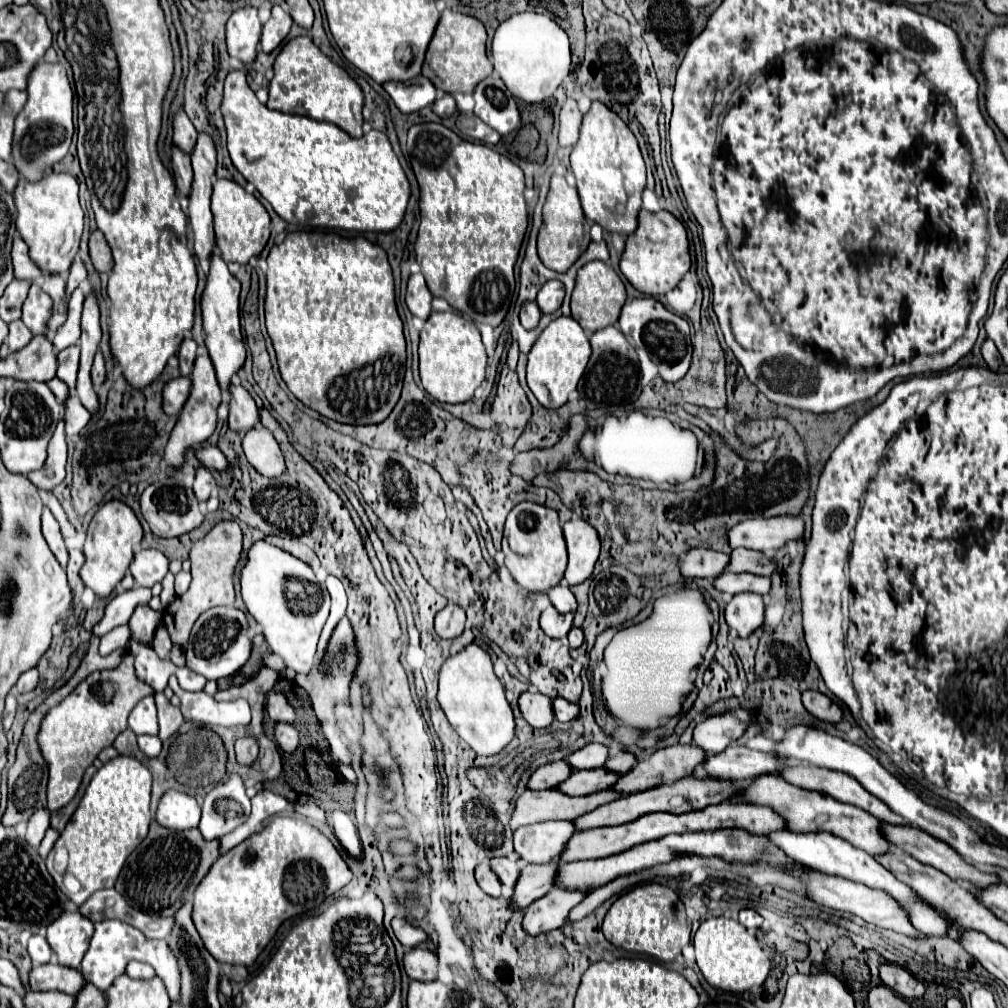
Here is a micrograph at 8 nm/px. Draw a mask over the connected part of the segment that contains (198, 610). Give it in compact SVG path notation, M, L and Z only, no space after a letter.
M221 521L217 523L203 539L199 539L191 549L191 587L187 593L179 595L167 609L165 609L165 627L169 629L171 641L175 645L185 645L189 641L189 633L193 623L201 613L211 607L219 605L233 605L235 589L233 589L233 571L241 559L241 529L235 521Z

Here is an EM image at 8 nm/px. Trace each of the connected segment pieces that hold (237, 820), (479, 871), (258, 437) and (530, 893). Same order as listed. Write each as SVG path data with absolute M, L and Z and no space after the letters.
M231 773L225 783L217 783L203 801L199 829L205 839L217 839L239 827L251 813L243 779Z
M481 863L477 869L475 869L475 879L479 883L479 887L491 895L491 897L499 897L501 895L501 881L497 877L497 873L491 869L489 863Z
M257 425L243 435L243 451L247 461L265 477L277 477L285 471L283 453L273 433L263 425Z
M549 861L541 865L527 863L513 891L513 905L517 909L525 909L535 899L543 897L555 885L557 873L559 873L559 861Z

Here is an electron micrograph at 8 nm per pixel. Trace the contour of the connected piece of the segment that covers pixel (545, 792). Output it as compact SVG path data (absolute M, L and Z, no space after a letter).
M555 787L541 789L541 791L527 789L517 799L517 805L515 805L515 811L511 817L511 827L517 829L521 825L543 823L549 819L577 819L577 817L593 811L595 807L611 803L619 797L623 797L623 793L615 791L613 787L607 787L607 789L591 793L591 795L583 795L583 797L565 795Z

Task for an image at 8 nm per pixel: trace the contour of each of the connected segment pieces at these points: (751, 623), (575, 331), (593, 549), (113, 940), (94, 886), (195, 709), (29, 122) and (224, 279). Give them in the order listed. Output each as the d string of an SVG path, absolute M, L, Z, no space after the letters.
M739 593L725 607L725 621L739 637L749 637L763 625L763 597L757 593Z
M557 317L541 333L537 345L533 345L533 351L529 353L527 363L529 389L543 407L547 409L563 407L567 403L569 393L577 389L577 383L585 373L589 357L591 357L591 343L581 325L573 317Z
M571 519L563 525L563 535L569 551L569 563L564 578L569 585L583 583L599 557L599 535L585 519Z
M115 919L95 923L95 933L93 933L93 939L89 943L89 949L87 949L85 957L83 957L83 963L81 963L79 971L81 971L83 979L85 979L85 983L93 983L101 991L105 991L113 983L115 977L125 973L125 965L131 959L149 963L155 969L155 973L165 981L169 997L177 999L177 995L179 995L179 967L177 967L175 955L167 947L167 941L145 939L141 935L141 931L137 931L135 927L129 927L127 923L115 921Z
M119 755L93 775L77 811L48 856L48 864L50 861L54 866L51 877L75 905L85 903L93 891L115 885L125 859L147 835L151 821L149 799L151 773L133 757Z
M169 677L169 687L181 701L181 713L185 721L197 721L201 725L223 725L223 727L233 727L233 725L249 725L251 721L251 711L249 703L245 699L235 699L235 701L215 701L211 695L197 691L185 691L177 685L177 677Z
M39 61L27 77L27 103L15 119L15 137L13 137L13 165L19 175L37 181L53 163L61 161L73 137L73 89L67 77L67 69L61 63Z
M213 251L207 283L205 283L205 289L201 295L201 315L203 315L205 345L207 345L209 355L213 359L213 365L217 371L217 381L219 381L221 389L225 389L225 391L229 389L233 373L237 373L245 361L245 343L240 325L240 292L241 283L229 273L227 263L219 257L219 251Z

